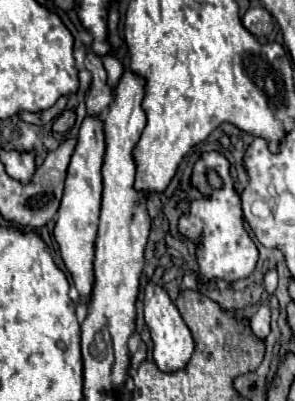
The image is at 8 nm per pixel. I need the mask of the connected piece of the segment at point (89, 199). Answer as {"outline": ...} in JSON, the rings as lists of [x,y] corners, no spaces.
{"outline":[[[87,115],[79,129],[79,141],[69,163],[65,193],[63,193],[63,201],[57,213],[57,223],[53,229],[53,235],[61,249],[61,257],[69,273],[73,275],[81,301],[89,297],[93,287],[93,253],[95,253],[95,237],[97,237],[101,191],[103,191],[101,167],[103,167],[103,121],[97,115]]]}

